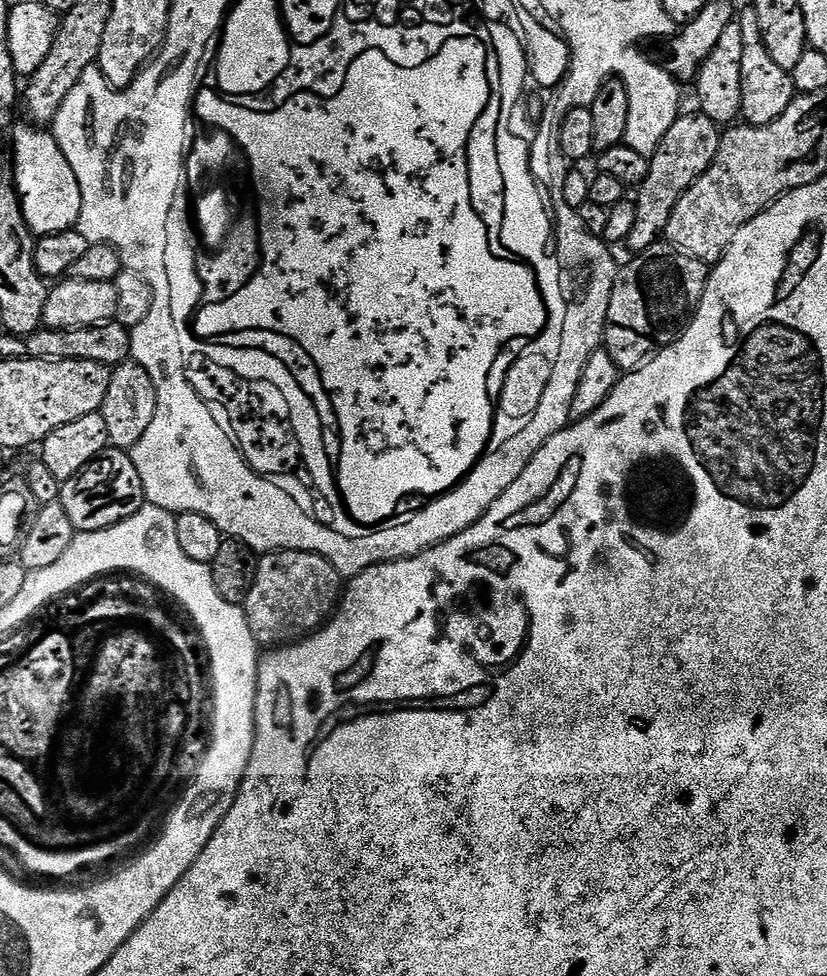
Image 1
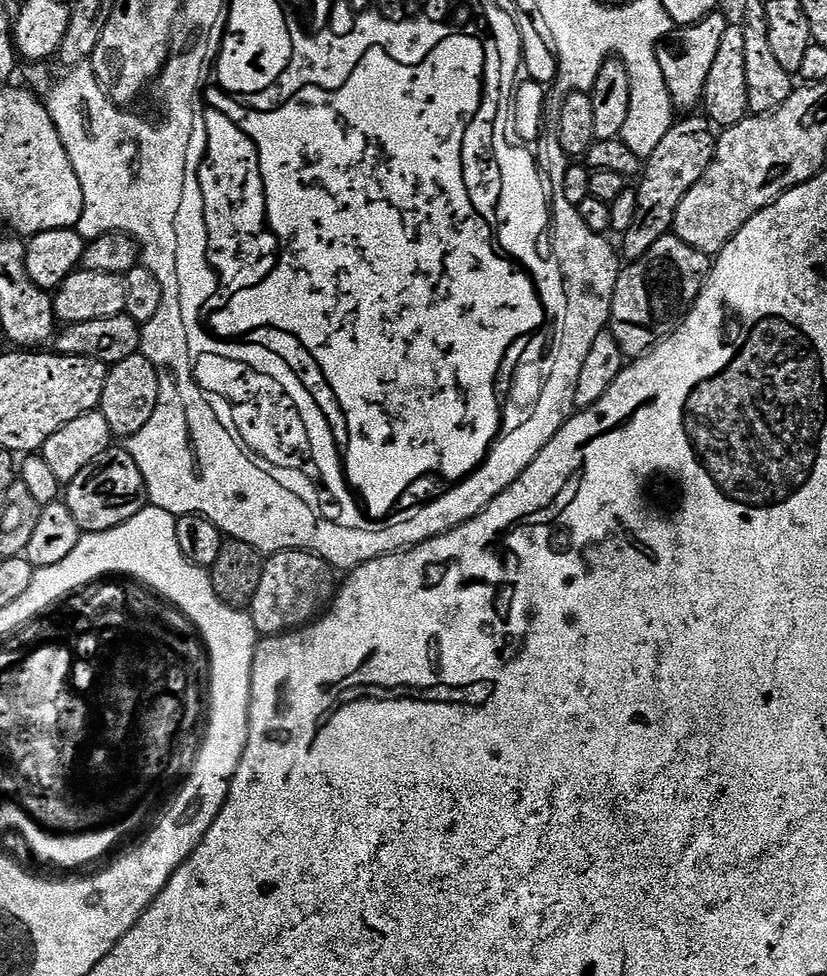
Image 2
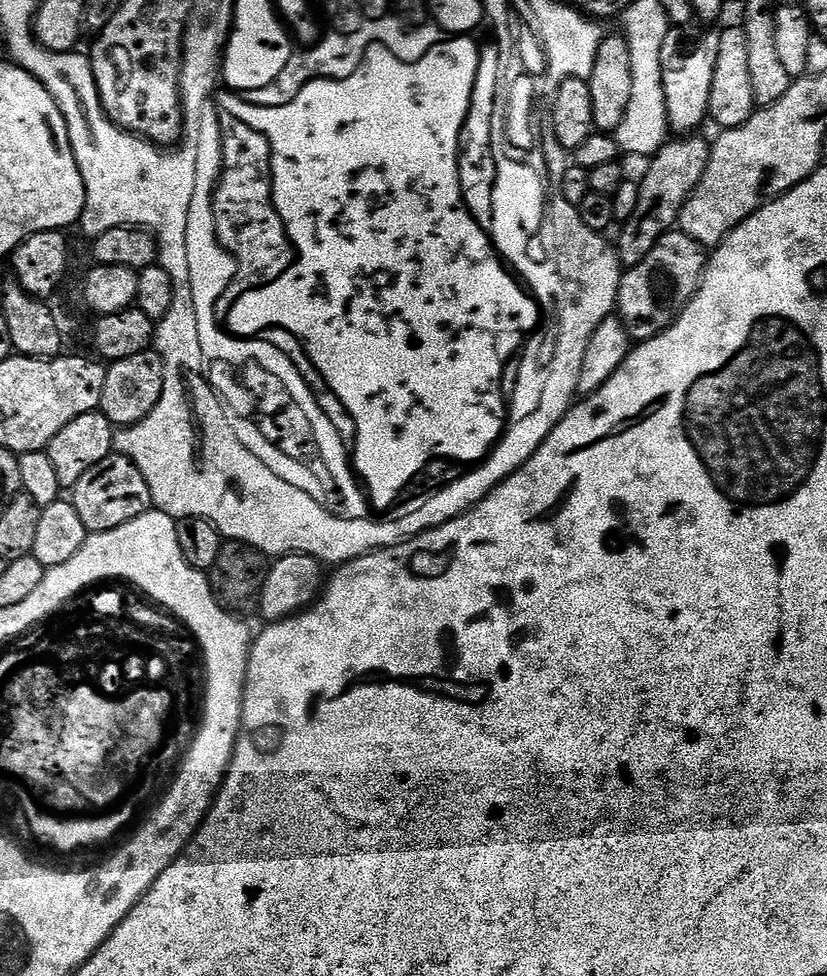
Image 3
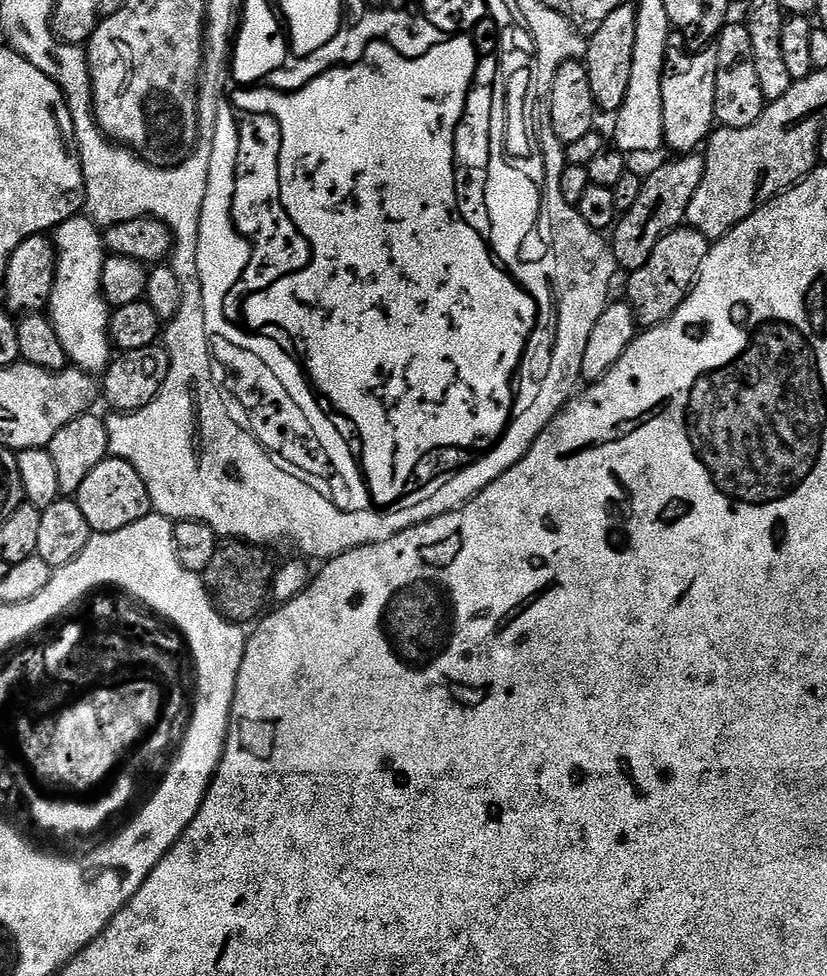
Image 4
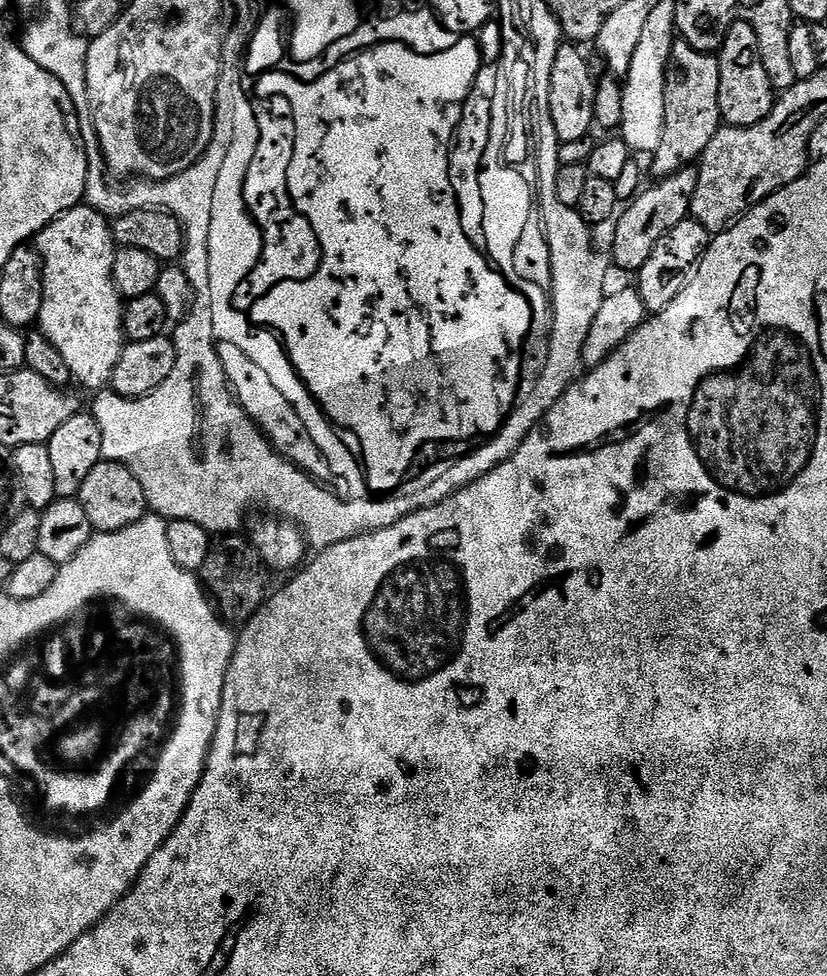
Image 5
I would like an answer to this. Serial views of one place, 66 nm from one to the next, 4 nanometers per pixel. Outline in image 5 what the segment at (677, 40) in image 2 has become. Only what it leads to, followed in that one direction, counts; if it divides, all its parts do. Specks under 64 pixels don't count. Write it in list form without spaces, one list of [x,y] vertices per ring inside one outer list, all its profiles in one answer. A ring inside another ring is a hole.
[[[680,42],[675,45],[674,55],[670,61],[670,67],[668,69],[668,84],[666,86],[666,118],[664,119],[664,129],[662,130],[662,146],[658,146],[658,150],[651,157],[652,160],[652,172],[653,177],[663,178],[670,176],[675,172],[682,170],[683,168],[695,165],[699,161],[700,157],[704,155],[704,151],[710,142],[714,138],[714,134],[722,127],[722,121],[720,118],[720,61],[715,55],[699,52],[694,50],[689,44]]]

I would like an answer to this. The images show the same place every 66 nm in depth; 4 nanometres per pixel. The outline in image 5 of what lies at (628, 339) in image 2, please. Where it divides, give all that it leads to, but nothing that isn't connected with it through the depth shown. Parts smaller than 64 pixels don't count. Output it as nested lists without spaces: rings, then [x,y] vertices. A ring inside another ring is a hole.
[[[689,218],[678,222],[678,226],[674,226],[674,230],[670,230],[670,234],[666,234],[666,238],[654,246],[654,254],[650,254],[646,266],[642,266],[638,273],[638,291],[644,299],[645,313],[655,314],[666,310],[666,306],[670,306],[670,302],[682,294],[684,287],[692,283],[700,259],[712,245],[712,237],[713,233],[708,232],[702,222]]]

